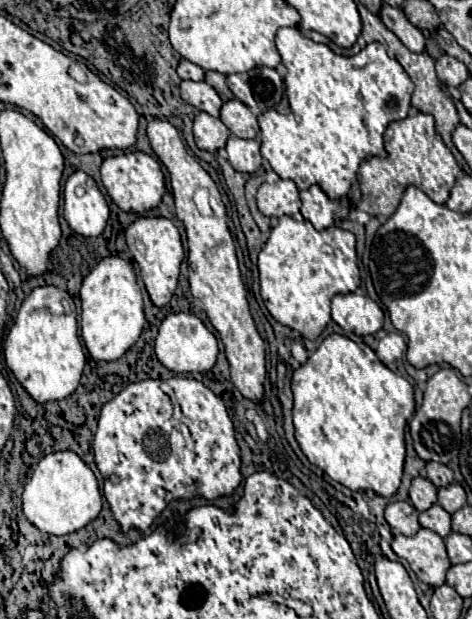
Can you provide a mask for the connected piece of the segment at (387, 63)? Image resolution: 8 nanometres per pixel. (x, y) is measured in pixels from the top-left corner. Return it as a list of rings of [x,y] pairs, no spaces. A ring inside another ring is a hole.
[[[286,26],[276,34],[276,48],[282,56],[282,64],[286,66],[284,88],[290,112],[280,114],[276,110],[266,110],[258,116],[260,154],[264,160],[268,160],[268,164],[280,178],[292,180],[298,190],[320,184],[320,188],[330,198],[346,198],[352,182],[356,180],[358,164],[372,156],[386,158],[382,142],[384,130],[390,122],[406,118],[414,84],[400,62],[396,58],[390,58],[380,42],[368,44],[354,56],[340,56],[326,44],[318,44],[306,38],[298,26]]]

